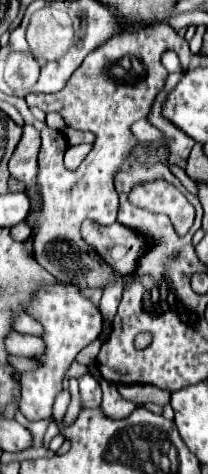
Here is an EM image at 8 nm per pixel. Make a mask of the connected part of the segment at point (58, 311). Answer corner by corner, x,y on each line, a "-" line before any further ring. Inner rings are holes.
49,286
49,288
43,288
37,294
35,302
29,306
27,312
43,324
43,328
45,328
43,340
45,340
47,350
41,356
43,366
39,370
21,374
23,398
21,398
19,408
25,414
27,420
43,420
43,418
51,416
53,400
61,392
61,378
65,376
65,370
75,360
79,350
85,348
87,344
91,344
101,334
103,318
101,318
99,308
95,308
87,298
83,298
79,294
77,286

